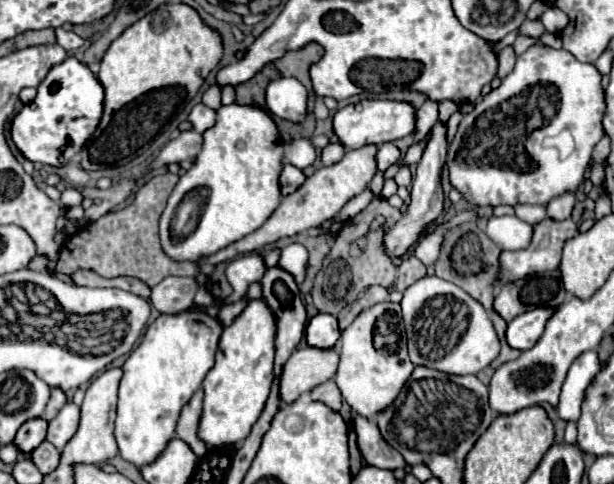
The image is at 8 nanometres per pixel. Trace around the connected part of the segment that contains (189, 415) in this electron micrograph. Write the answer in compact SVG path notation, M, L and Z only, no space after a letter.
M199 389L189 399L189 403L183 407L183 411L179 415L179 421L177 421L177 437L181 441L185 441L197 457L203 457L207 453L205 443L201 443L197 439L197 419L201 417L201 401L203 401L203 391Z

